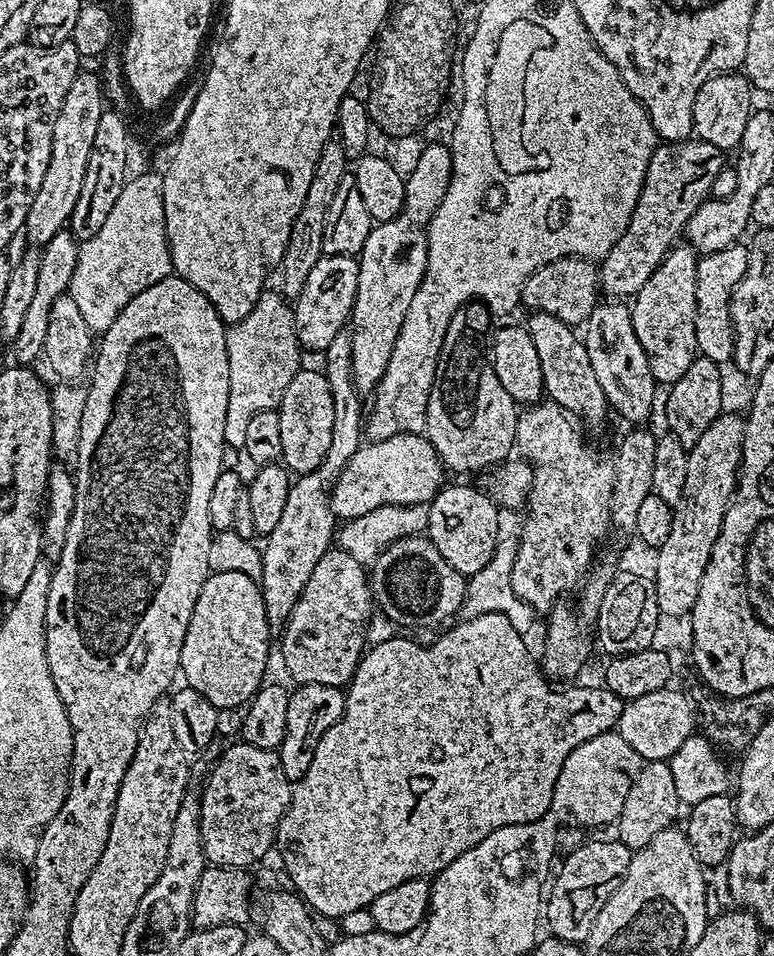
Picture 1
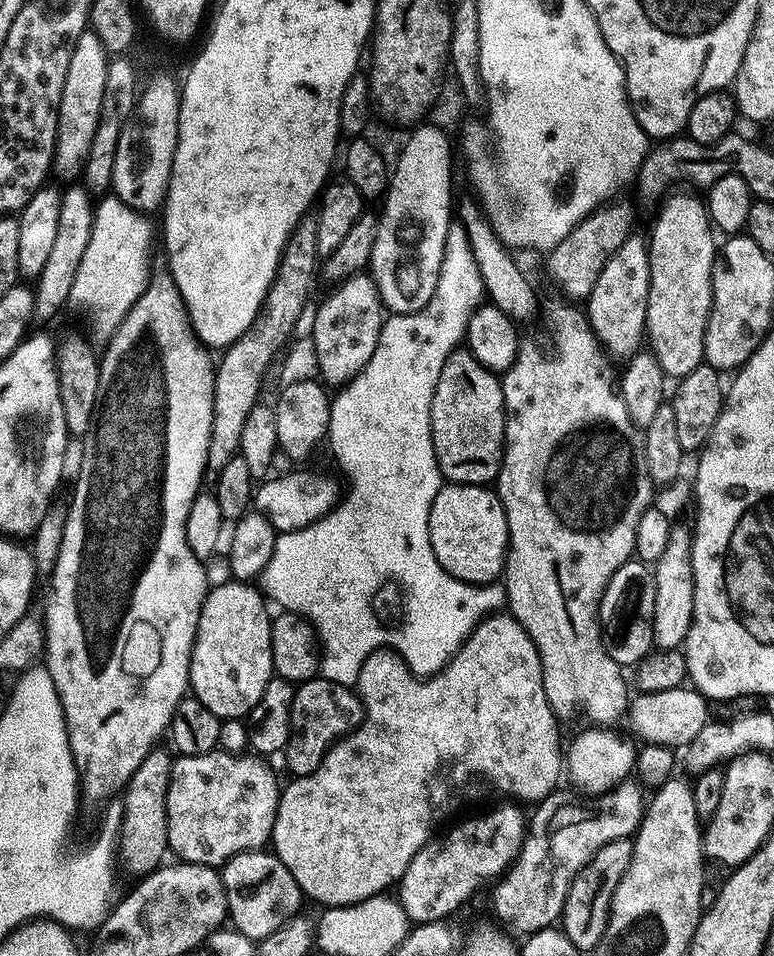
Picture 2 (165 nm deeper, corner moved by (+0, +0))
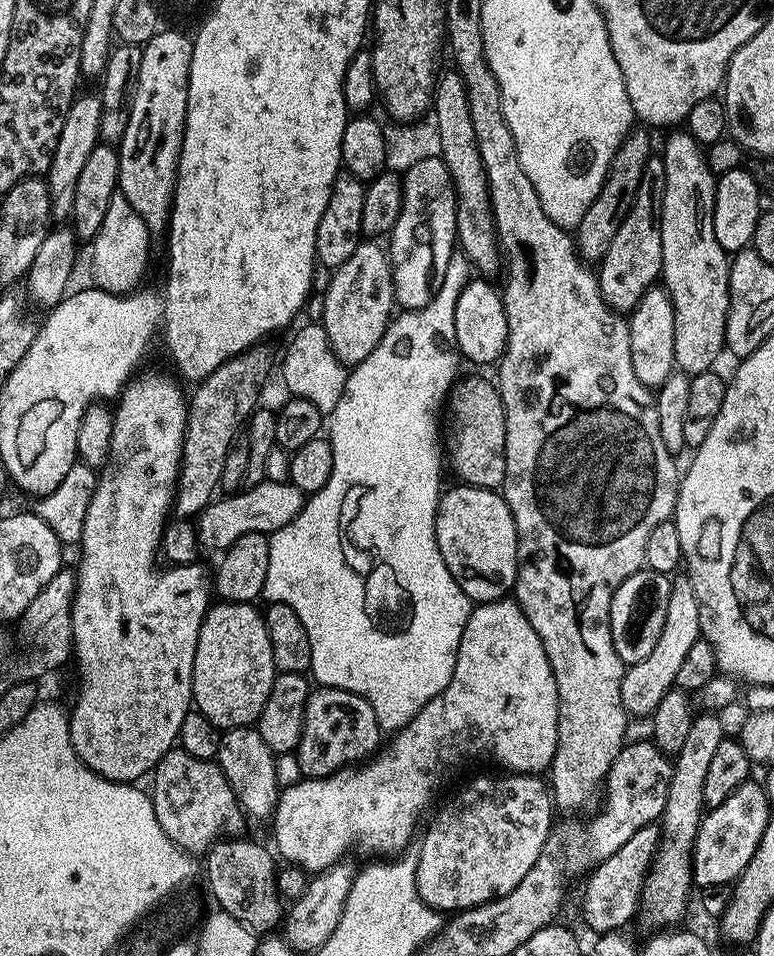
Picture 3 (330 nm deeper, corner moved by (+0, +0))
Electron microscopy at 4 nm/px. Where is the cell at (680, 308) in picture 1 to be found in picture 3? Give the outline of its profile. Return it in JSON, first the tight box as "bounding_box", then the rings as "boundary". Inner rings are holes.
{"bounding_box":[660,130,729,374],"boundary":[[[672,130],[664,140],[662,155],[664,158],[664,197],[660,229],[662,230],[662,288],[667,292],[673,306],[674,334],[673,358],[675,367],[685,374],[706,372],[725,351],[724,330],[728,317],[728,265],[729,253],[718,246],[714,238],[714,194],[716,193],[716,176],[708,165],[702,145],[687,130]]]}

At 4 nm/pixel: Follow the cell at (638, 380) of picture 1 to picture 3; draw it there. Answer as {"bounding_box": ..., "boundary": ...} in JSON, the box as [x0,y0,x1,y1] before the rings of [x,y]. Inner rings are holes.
{"bounding_box":[598,155,664,314],"boundary":[[[663,155],[649,156],[642,170],[642,182],[638,182],[638,194],[632,209],[626,214],[622,226],[614,234],[614,242],[606,250],[598,264],[600,293],[613,312],[628,314],[649,288],[657,283],[662,270],[662,198],[664,197]]]}

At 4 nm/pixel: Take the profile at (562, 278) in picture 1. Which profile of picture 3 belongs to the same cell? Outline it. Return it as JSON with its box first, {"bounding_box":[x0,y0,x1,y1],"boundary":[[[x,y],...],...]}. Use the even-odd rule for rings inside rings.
{"bounding_box":[574,130,653,262],"boundary":[[[639,130],[629,132],[618,146],[602,190],[598,190],[594,202],[590,202],[586,214],[580,219],[580,225],[574,229],[574,247],[581,261],[599,262],[604,259],[610,242],[614,242],[618,226],[622,226],[626,214],[632,209],[632,203],[638,194],[638,182],[642,182],[642,170],[653,152],[651,138]]]}

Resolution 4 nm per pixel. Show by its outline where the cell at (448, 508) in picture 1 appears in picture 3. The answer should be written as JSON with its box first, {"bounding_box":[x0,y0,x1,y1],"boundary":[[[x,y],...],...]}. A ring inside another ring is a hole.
{"bounding_box":[436,486,516,602],"boundary":[[[459,486],[443,493],[436,510],[436,541],[446,570],[473,602],[505,599],[516,586],[516,523],[503,495],[491,488]]]}

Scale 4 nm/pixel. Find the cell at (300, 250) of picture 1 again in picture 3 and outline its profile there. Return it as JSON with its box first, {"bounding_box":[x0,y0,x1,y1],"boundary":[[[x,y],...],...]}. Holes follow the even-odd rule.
{"bounding_box":[176,346,268,516],"boundary":[[[256,346],[251,350],[240,353],[239,356],[234,356],[227,360],[221,368],[217,368],[215,372],[211,372],[206,377],[203,377],[195,385],[196,393],[191,393],[188,404],[188,419],[184,429],[184,444],[180,449],[180,475],[178,478],[179,487],[182,486],[184,493],[179,493],[176,510],[182,513],[182,516],[195,515],[207,505],[212,498],[212,493],[220,485],[222,470],[224,469],[224,459],[227,456],[228,448],[225,447],[230,436],[233,434],[240,420],[245,421],[257,407],[256,387],[260,384],[260,375],[264,372],[264,367],[268,364],[268,356],[263,352],[263,347]]]}

